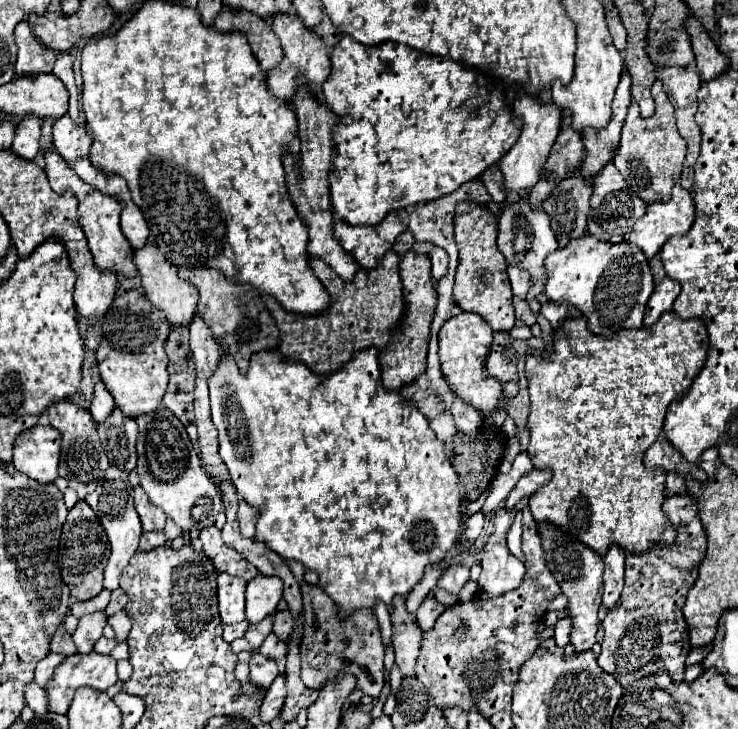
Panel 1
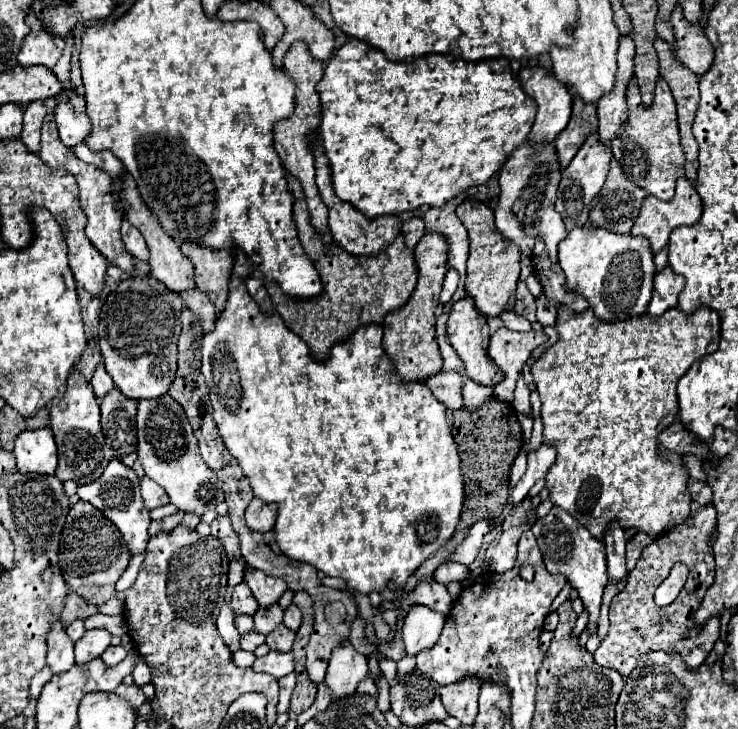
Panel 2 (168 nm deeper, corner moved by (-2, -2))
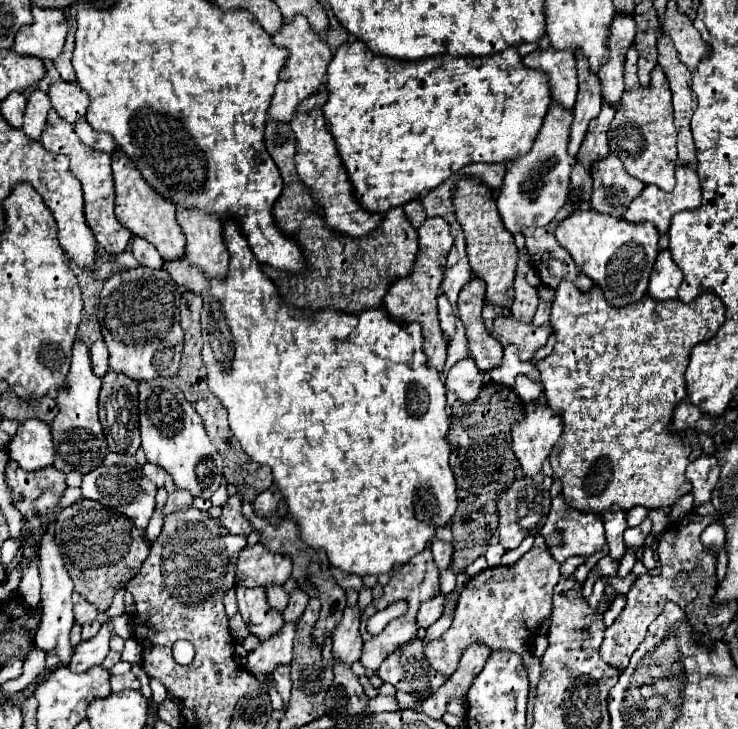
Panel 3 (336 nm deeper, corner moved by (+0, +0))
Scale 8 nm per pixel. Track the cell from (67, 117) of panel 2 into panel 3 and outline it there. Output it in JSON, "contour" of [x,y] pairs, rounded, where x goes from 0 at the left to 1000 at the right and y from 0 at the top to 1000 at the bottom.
{"contour":[[[76,111],[65,122],[70,147],[76,155],[89,163],[92,169],[103,169],[108,160],[117,158],[119,150],[119,130],[106,119],[103,111]]]}

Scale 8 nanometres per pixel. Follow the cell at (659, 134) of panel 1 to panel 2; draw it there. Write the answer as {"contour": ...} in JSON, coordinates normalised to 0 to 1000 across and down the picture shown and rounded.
{"contour":[[[894,106],[889,114],[889,125],[886,125],[886,141],[875,150],[867,139],[864,117],[856,108],[851,114],[848,136],[851,136],[851,155],[854,158],[851,158],[851,171],[846,174],[846,182],[829,191],[827,202],[829,202],[832,218],[840,224],[846,240],[856,251],[870,257],[881,267],[886,267],[897,276],[905,276],[913,270],[916,246],[924,240],[927,221],[930,221],[924,199],[921,199],[921,188],[919,188],[916,144],[913,144],[913,133],[908,128],[908,119]]]}

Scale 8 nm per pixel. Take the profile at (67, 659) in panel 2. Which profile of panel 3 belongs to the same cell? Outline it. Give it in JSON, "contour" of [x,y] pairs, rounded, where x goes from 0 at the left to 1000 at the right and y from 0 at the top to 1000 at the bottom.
{"contour":[[[62,728],[54,739],[54,761],[51,761],[51,781],[54,781],[54,794],[57,794],[57,819],[54,819],[54,833],[57,833],[57,852],[49,866],[46,882],[57,893],[73,893],[84,909],[92,909],[98,901],[98,885],[95,885],[95,863],[100,857],[100,841],[98,841],[98,824],[95,816],[100,811],[98,794],[87,778],[87,767],[81,761],[81,750],[73,742],[73,734]]]}

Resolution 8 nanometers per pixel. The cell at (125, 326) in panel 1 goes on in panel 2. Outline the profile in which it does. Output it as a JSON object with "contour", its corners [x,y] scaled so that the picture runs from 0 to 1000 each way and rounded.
{"contour":[[[176,380],[146,402],[136,424],[136,479],[154,528],[173,547],[211,547],[228,539],[238,517],[238,468],[247,410],[206,380]]]}

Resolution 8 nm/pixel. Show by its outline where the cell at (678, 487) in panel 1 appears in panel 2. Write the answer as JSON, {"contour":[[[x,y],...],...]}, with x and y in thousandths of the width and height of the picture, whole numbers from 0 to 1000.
{"contour":[[[927,624],[924,632],[927,632],[927,641],[932,643],[932,652],[935,652],[938,657],[949,657],[949,660],[957,657],[957,652],[951,649],[951,638],[949,638],[949,632],[946,632],[943,627],[938,627],[938,624]]]}

